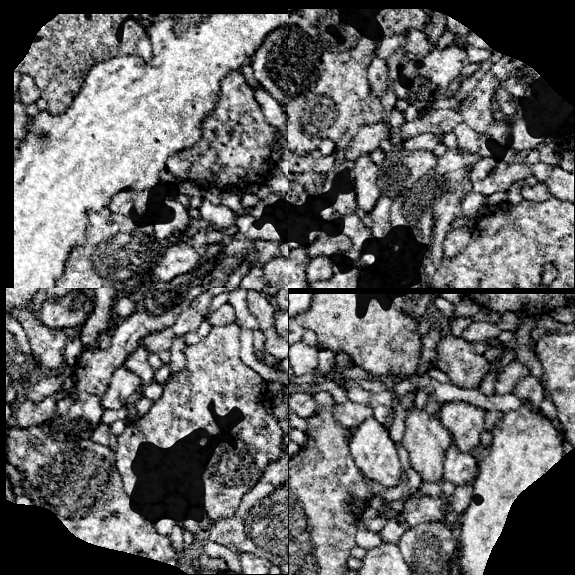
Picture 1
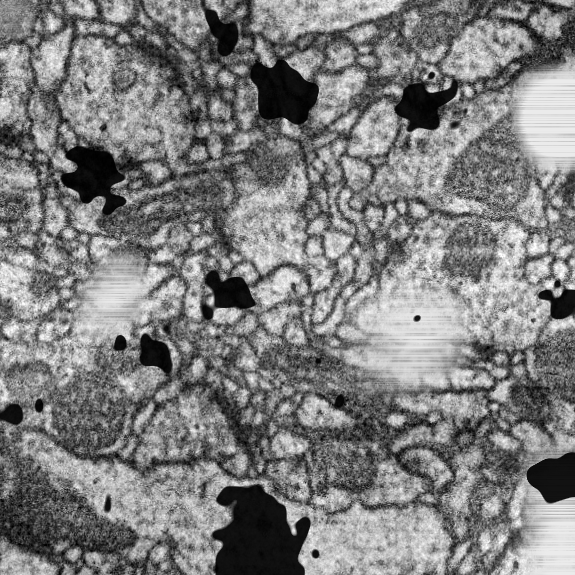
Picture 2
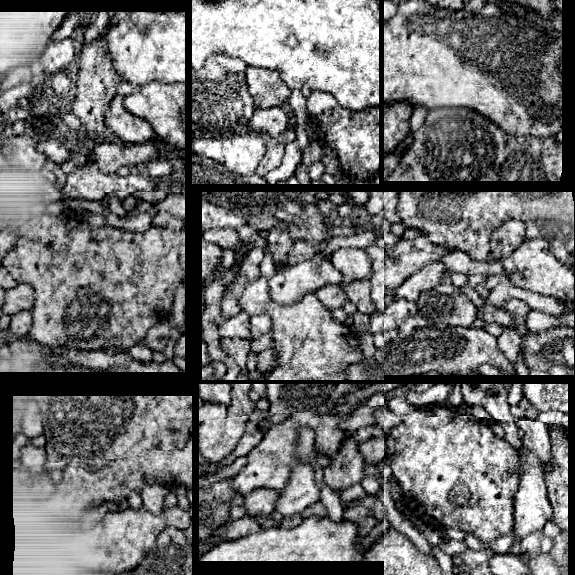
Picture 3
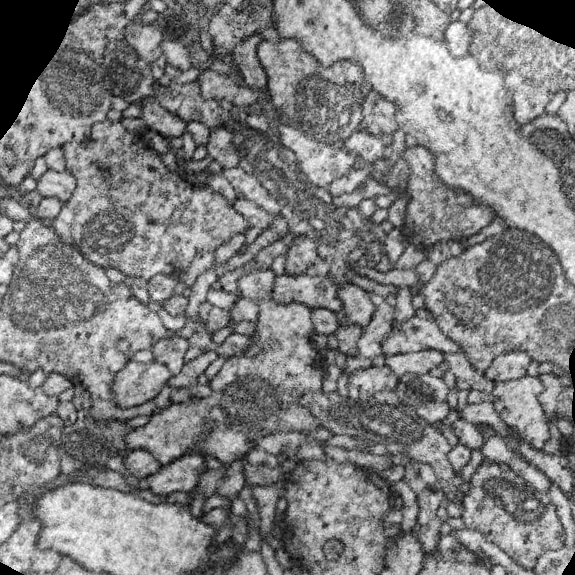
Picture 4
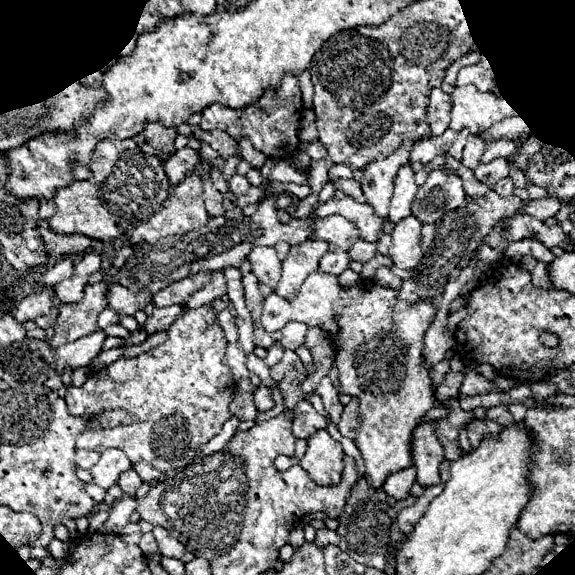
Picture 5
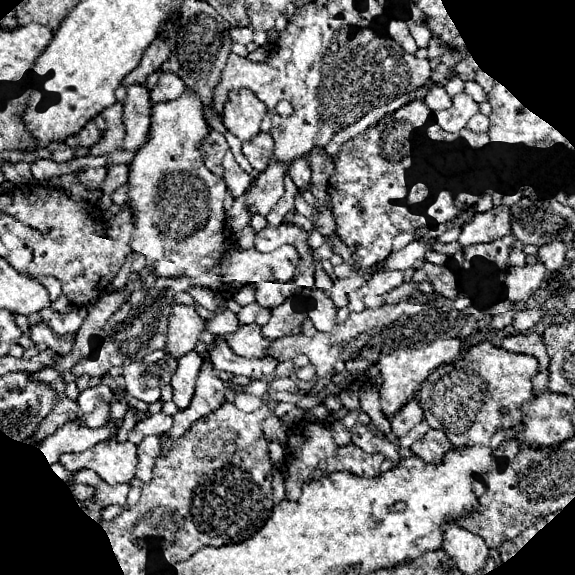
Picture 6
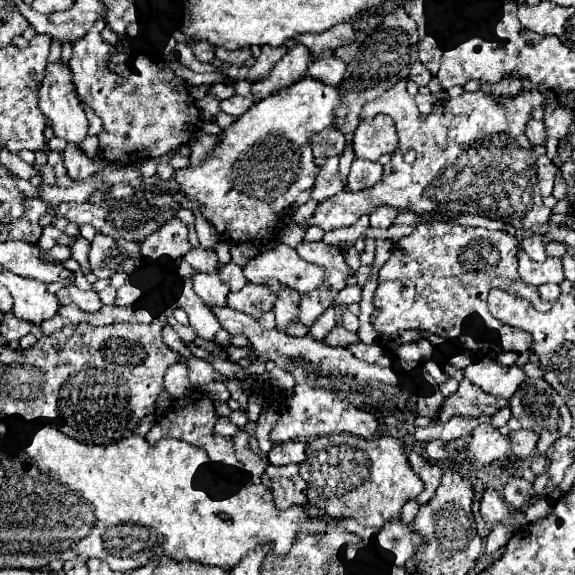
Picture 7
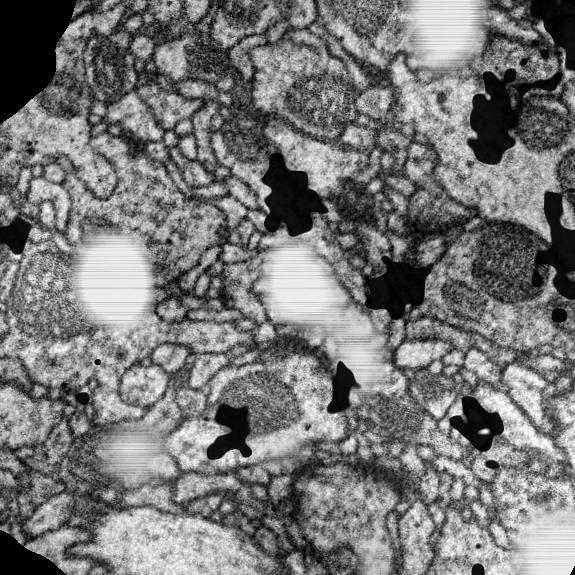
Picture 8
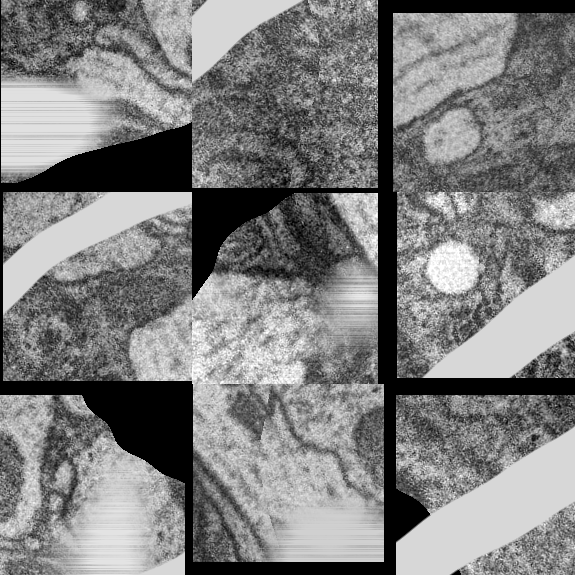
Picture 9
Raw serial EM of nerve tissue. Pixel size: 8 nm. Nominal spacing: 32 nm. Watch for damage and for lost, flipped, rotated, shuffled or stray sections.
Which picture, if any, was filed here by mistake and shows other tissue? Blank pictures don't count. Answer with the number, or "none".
9

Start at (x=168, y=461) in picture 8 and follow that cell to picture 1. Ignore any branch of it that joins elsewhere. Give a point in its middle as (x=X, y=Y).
(x=459, y=468)

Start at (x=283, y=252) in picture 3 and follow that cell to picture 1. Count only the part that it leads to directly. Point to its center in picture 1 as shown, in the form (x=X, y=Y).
(x=254, y=280)

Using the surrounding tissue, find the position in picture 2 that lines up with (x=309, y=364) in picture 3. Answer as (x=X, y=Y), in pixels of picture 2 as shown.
(x=266, y=207)

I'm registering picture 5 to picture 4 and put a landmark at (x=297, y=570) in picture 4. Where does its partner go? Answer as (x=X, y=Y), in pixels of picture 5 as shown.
(x=556, y=378)

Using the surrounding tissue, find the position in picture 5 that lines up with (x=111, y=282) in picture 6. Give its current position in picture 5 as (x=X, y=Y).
(x=481, y=288)

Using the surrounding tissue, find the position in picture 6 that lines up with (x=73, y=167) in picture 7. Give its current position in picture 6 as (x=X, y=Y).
(x=61, y=331)

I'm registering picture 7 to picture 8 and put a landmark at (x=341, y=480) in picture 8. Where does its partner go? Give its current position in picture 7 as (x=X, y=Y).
(x=157, y=136)

